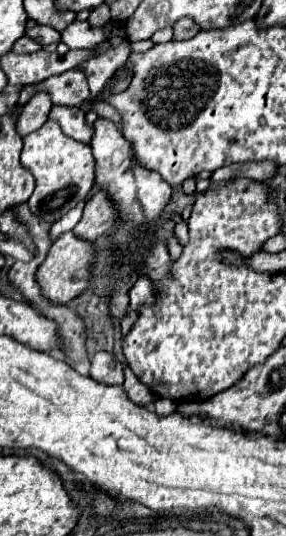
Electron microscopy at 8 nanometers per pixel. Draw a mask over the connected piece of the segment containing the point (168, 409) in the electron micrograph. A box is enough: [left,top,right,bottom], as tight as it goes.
[155,398,177,417]

